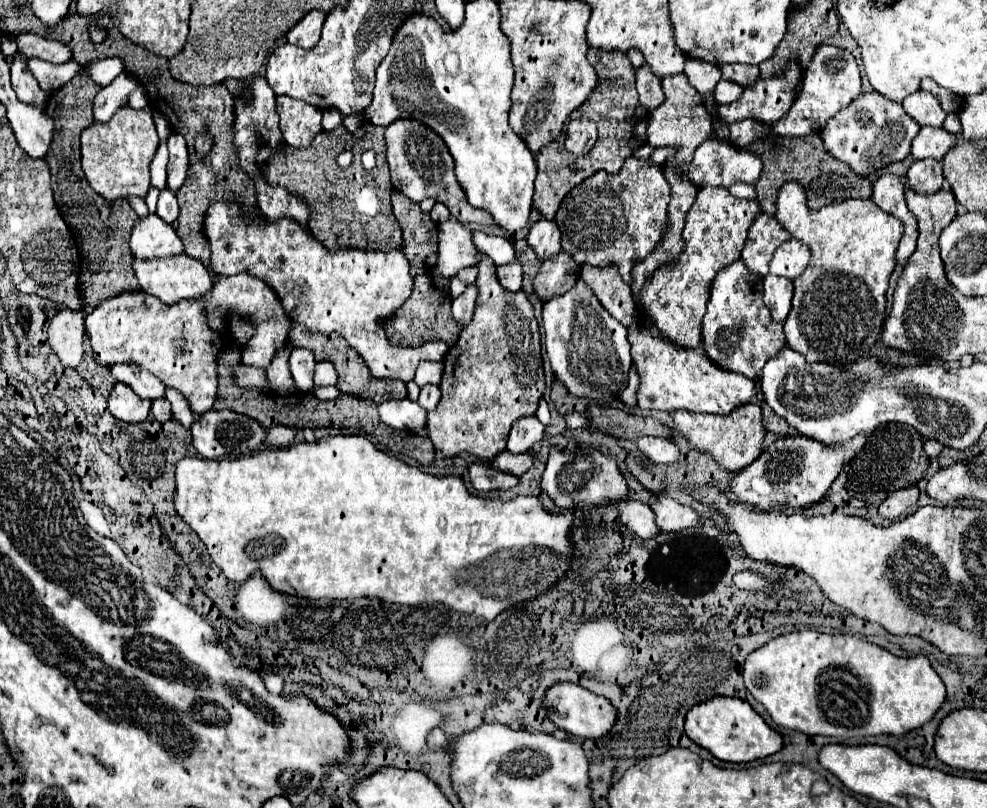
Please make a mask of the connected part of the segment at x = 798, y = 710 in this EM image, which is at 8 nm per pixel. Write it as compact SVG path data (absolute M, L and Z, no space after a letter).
M812 630L776 636L768 644L748 654L744 662L744 682L752 696L766 708L766 712L778 726L800 730L810 736L900 736L924 726L946 698L944 682L934 672L926 656L898 658L888 650L850 634L820 634Z

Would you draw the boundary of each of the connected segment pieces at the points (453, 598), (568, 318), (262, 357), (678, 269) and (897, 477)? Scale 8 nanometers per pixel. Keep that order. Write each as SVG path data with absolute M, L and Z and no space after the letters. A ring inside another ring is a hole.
M328 436L314 444L300 442L288 448L260 452L238 460L218 462L218 460L202 460L202 458L182 458L176 466L176 510L206 544L212 560L224 570L228 580L244 582L252 572L260 570L272 588L300 598L348 600L348 598L370 596L370 598L380 598L384 602L408 604L408 606L416 606L422 602L440 602L454 612L482 618L484 622L490 622L510 606L534 600L536 596L556 586L556 582L572 570L574 550L576 550L576 544L572 540L572 526L576 520L574 514L552 514L542 506L542 502L536 496L516 496L512 500L500 500L500 498L490 500L490 498L474 496L468 492L460 476L426 474L420 468L408 466L388 456L386 452L378 450L364 436Z
M578 280L566 294L552 298L542 308L544 346L552 364L554 376L572 396L584 396L596 402L618 398L628 384L628 370L632 364L628 328L612 318L606 308L594 298L592 290ZM576 320L576 338L574 332Z
M238 272L234 276L218 276L214 286L210 288L210 296L206 296L206 304L210 308L222 308L226 316L228 312L234 312L236 316L250 316L254 320L254 336L246 344L246 362L252 366L262 366L266 370L270 362L274 360L276 352L286 346L288 332L290 332L290 318L286 316L278 294L270 288L268 282L260 280L258 276L250 276L250 272Z
M702 186L686 214L686 248L676 264L666 264L654 272L642 290L642 306L656 322L658 330L682 348L696 348L702 336L702 316L710 298L710 286L718 270L740 258L750 224L760 212L760 204L734 198L724 186Z
M892 422L872 432L864 448L852 458L850 466L852 468L848 472L848 482L846 482L850 494L868 504L878 506L882 500L886 500L890 492L924 480L930 466L930 458L924 452L922 436L914 428L910 428L908 424Z

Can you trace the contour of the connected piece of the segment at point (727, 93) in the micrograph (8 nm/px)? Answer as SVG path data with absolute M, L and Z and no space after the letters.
M720 80L720 82L716 84L712 96L714 96L714 100L716 100L718 104L730 104L730 102L738 100L738 96L742 96L742 90L744 90L744 88L738 86L738 84L734 84L734 82Z

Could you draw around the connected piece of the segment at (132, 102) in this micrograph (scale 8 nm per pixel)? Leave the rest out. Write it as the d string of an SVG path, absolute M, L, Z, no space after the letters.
M138 88L128 100L128 106L132 106L132 108L144 108L146 104L148 104L148 94L144 88Z

